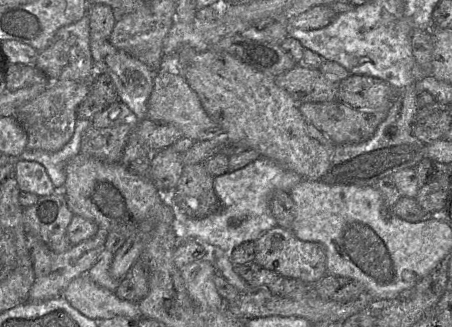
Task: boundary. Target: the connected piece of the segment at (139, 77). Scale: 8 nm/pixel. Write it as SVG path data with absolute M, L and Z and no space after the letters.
M90 38L90 50L96 63L96 74L108 74L118 93L118 100L128 106L132 112L133 123L147 118L147 103L153 89L154 74L135 57L116 49L108 40Z

